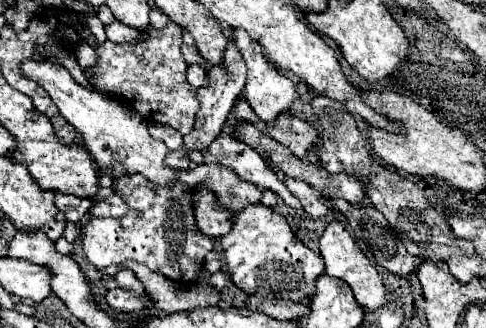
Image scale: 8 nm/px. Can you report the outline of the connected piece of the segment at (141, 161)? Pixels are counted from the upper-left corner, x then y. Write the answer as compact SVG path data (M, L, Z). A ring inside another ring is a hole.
M35 60L23 62L21 74L31 78L33 82L37 82L39 86L43 86L43 90L51 96L53 104L59 108L63 118L77 130L77 134L83 140L83 146L89 150L89 154L93 156L93 160L101 172L109 174L111 178L121 178L121 176L137 172L163 188L183 184L185 186L183 192L195 190L195 184L197 184L195 170L191 170L191 168L175 170L175 168L167 166L165 158L167 158L169 148L163 142L149 136L147 120L141 114L137 114L135 110L131 110L129 104L81 86L79 82L75 82L75 78L69 74L69 70L65 66L59 66L59 64L47 62L47 60L45 62L35 62Z

